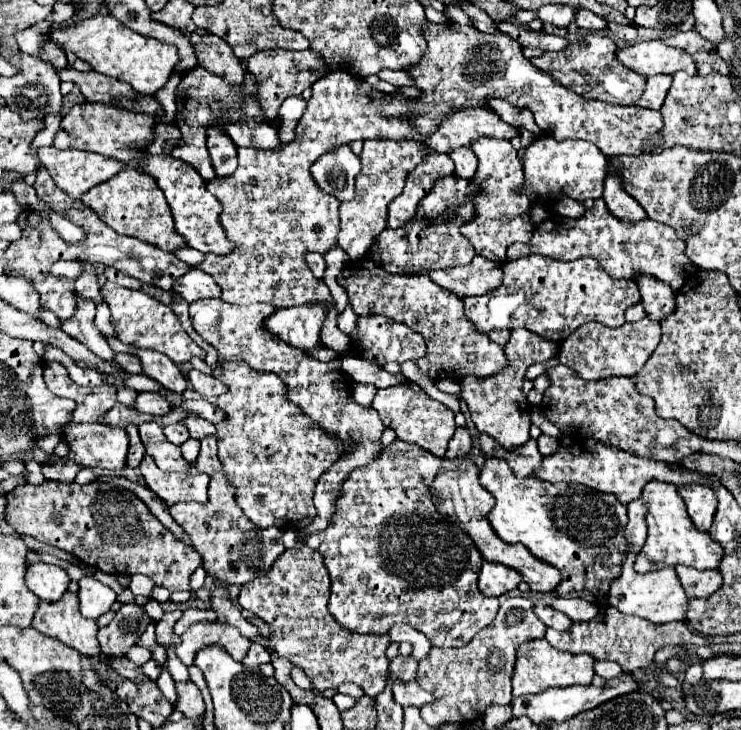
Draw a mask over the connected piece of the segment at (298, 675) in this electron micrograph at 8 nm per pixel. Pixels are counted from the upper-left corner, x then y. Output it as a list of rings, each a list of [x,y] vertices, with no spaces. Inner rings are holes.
[[[294,666],[292,668],[291,678],[298,687],[306,690],[314,690],[310,683],[310,680],[308,679],[308,677],[306,677],[304,671],[302,671],[302,669],[300,669],[299,667]]]

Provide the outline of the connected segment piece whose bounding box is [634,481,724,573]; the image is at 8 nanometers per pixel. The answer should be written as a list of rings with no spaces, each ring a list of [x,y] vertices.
[[[650,481],[642,491],[642,499],[648,505],[648,517],[646,517],[648,539],[640,549],[640,553],[636,555],[634,561],[636,573],[648,573],[676,565],[690,565],[696,569],[718,569],[724,557],[724,549],[710,537],[710,533],[696,529],[692,519],[688,517],[684,499],[676,491],[676,485]]]

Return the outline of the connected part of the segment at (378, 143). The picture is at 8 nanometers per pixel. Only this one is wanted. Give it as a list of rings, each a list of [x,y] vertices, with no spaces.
[[[366,139],[364,149],[360,153],[362,159],[362,173],[356,177],[356,195],[348,203],[340,203],[340,233],[338,233],[338,247],[346,251],[346,255],[352,261],[358,261],[372,241],[380,235],[382,229],[386,229],[388,219],[388,205],[390,201],[400,195],[404,189],[404,181],[416,165],[428,157],[428,153],[434,153],[428,143],[412,141],[412,139]]]

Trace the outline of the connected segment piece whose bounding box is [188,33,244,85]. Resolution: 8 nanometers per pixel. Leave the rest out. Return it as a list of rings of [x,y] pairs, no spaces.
[[[206,33],[206,35],[188,35],[196,57],[198,65],[204,69],[212,69],[212,73],[220,73],[226,81],[232,81],[232,85],[240,85],[244,81],[244,69],[240,69],[242,61],[232,53],[230,45],[226,41],[220,41],[220,37]]]

